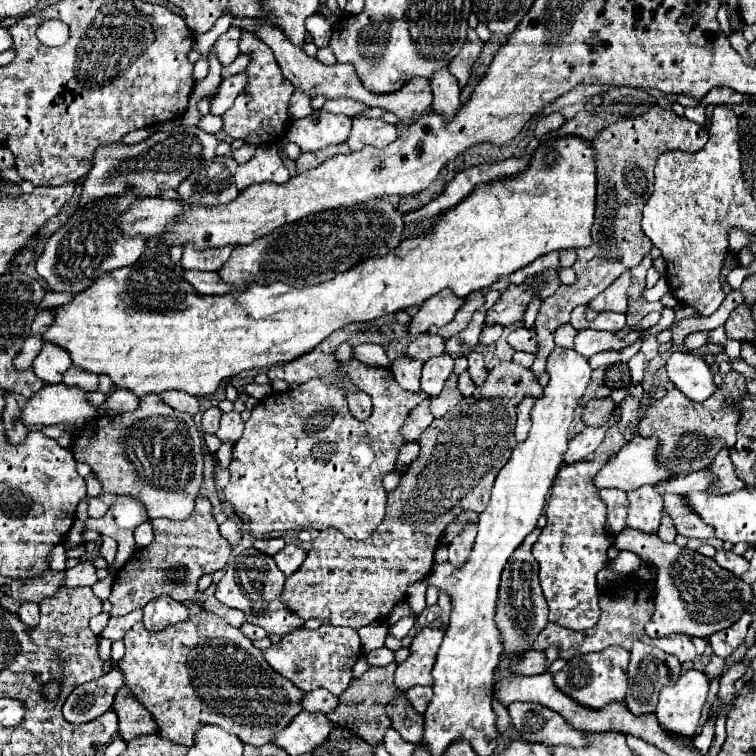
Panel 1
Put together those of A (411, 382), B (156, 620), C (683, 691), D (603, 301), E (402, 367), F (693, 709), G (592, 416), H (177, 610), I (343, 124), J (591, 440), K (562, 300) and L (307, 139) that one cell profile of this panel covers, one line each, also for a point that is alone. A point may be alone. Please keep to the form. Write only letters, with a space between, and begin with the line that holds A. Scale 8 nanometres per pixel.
A E
B H
C F
D
G
I L
J
K

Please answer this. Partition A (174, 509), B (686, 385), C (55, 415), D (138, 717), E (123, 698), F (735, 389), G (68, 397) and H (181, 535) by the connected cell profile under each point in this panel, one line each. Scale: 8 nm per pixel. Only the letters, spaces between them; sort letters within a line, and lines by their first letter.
A
B
C G
D E
F
H

